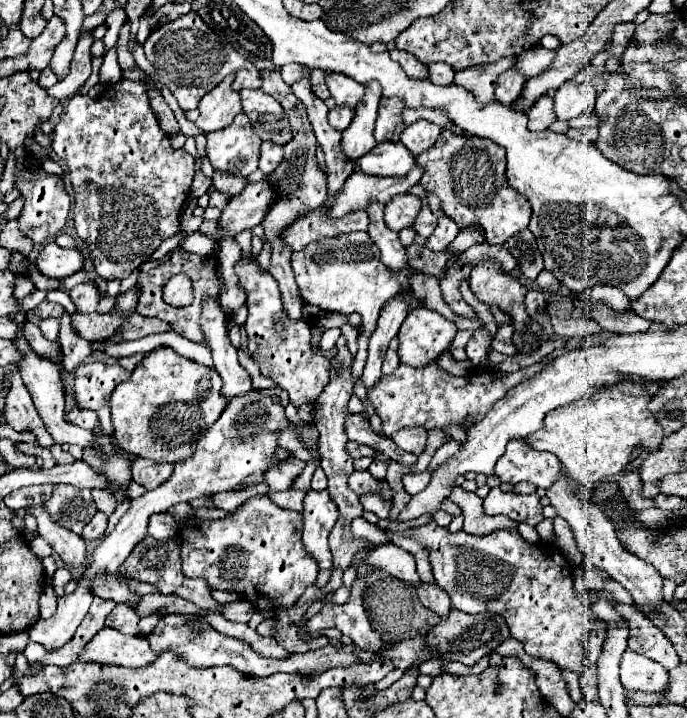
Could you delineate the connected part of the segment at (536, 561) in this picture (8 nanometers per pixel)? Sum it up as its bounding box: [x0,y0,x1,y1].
[404,522,598,674]

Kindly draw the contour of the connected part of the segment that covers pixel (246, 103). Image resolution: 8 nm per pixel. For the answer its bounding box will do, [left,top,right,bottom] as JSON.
[242,90,292,146]

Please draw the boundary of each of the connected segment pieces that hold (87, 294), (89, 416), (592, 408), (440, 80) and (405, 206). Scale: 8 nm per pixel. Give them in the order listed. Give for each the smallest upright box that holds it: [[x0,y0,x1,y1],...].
[[68,284,100,314],[64,408,98,430],[526,384,664,488],[428,64,454,86],[384,194,422,232]]

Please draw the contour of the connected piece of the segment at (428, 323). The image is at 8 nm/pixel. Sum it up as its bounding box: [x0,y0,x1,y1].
[398,306,458,368]

